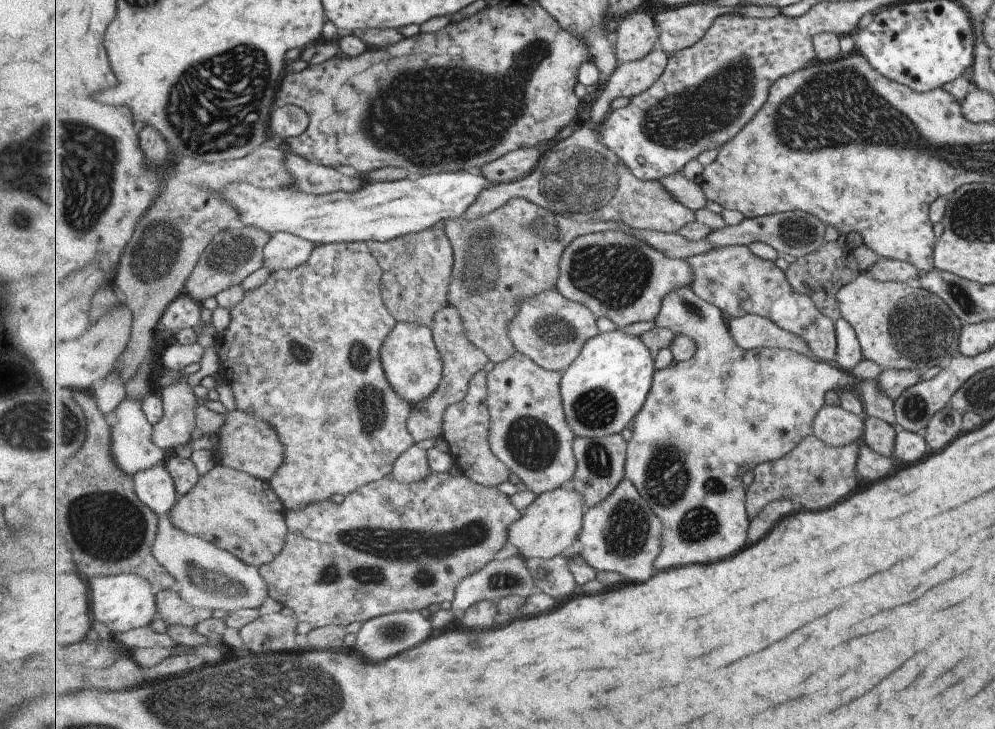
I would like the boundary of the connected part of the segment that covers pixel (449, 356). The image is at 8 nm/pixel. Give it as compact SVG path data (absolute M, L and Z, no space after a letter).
M453 306L444 308L436 316L436 322L431 326L436 345L440 349L445 361L445 374L440 387L433 393L433 396L426 399L423 404L412 407L412 415L408 420L409 430L412 432L416 442L427 440L437 436L443 436L444 416L452 404L461 402L469 392L472 378L479 371L489 364L490 358L479 349L478 346L469 338L464 316L462 312Z

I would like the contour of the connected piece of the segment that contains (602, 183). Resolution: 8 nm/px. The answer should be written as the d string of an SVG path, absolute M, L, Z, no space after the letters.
M578 126L577 130L561 142L552 142L544 149L544 156L537 168L522 179L497 186L484 191L479 199L468 208L465 218L469 221L480 219L504 207L516 198L536 202L553 212L574 216L582 222L586 221L615 221L628 224L634 229L647 229L666 233L679 233L686 224L696 220L696 211L678 201L659 181L641 180L613 152L601 142L601 138L591 127Z

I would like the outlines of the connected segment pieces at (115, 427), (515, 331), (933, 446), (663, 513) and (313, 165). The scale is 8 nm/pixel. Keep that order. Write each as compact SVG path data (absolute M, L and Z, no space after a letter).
M148 392L145 396L140 398L130 398L127 397L114 412L114 416L110 419L111 428L112 428L112 453L115 462L118 464L118 467L121 468L123 472L128 473L132 478L141 471L148 471L149 469L155 468L158 465L161 465L163 460L165 460L165 449L161 448L154 441L154 433L156 432L156 426L148 419L148 416L144 411L144 398L149 394Z
M555 288L526 299L521 305L521 314L510 327L510 335L519 353L525 353L550 371L565 372L577 360L585 343L601 333L597 318L588 306L563 296Z
M948 404L930 418L921 435L931 452L939 452L959 434L959 430L961 430L961 414Z
M692 285L674 288L661 302L661 310L657 318L653 320L656 327L669 328L677 335L685 335L691 338L697 346L695 356L688 361L674 362L667 368L657 370L652 384L652 390L644 407L639 415L631 424L633 436L628 440L628 458L626 459L626 476L629 477L633 484L636 484L637 490L651 502L652 509L660 516L664 522L664 544L665 552L661 552L661 560L657 560L659 570L667 568L679 568L679 566L689 566L689 564L707 564L715 560L729 558L737 554L739 550L745 548L747 544L747 532L749 532L751 520L748 517L746 508L747 489L743 486L743 476L747 470L754 470L756 466L763 463L769 463L787 456L795 447L799 447L805 438L813 435L814 420L817 412L824 406L825 394L829 391L839 392L839 390L851 390L859 398L865 417L880 418L896 427L894 422L894 401L891 400L883 391L878 389L876 378L857 379L849 372L840 370L834 363L817 361L813 357L801 354L797 351L786 351L785 349L763 347L762 349L744 349L734 338L724 316L724 312L714 304L703 300L695 291Z
M297 153L285 154L284 165L294 176L295 188L302 193L326 195L337 191L353 192L365 184L357 173L326 167Z

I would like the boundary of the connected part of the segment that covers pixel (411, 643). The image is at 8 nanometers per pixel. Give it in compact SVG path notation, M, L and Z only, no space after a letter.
M401 611L381 615L366 623L362 624L360 631L356 635L357 648L363 656L367 656L371 662L383 662L389 656L395 656L399 652L405 652L407 648L415 648L421 642L425 642L427 638L433 636L433 624L431 624L431 616L428 618L423 616L419 611Z

